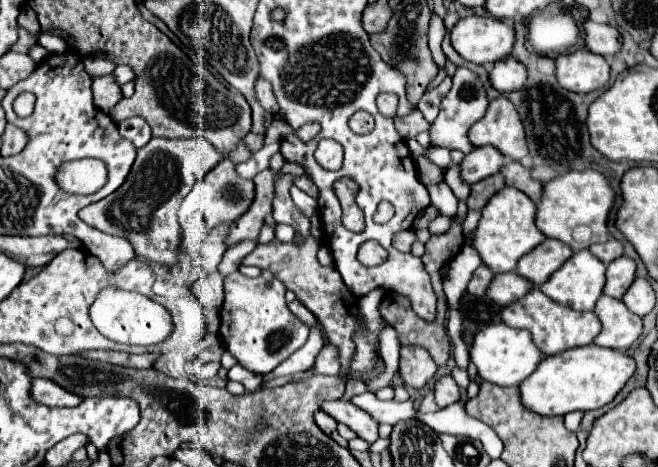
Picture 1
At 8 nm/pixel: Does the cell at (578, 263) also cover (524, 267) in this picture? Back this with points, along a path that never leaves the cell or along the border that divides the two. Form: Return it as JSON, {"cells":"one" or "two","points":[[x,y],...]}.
{"cells":"two","points":[[539,287],[551,277],[553,272],[559,270],[574,253]]}

